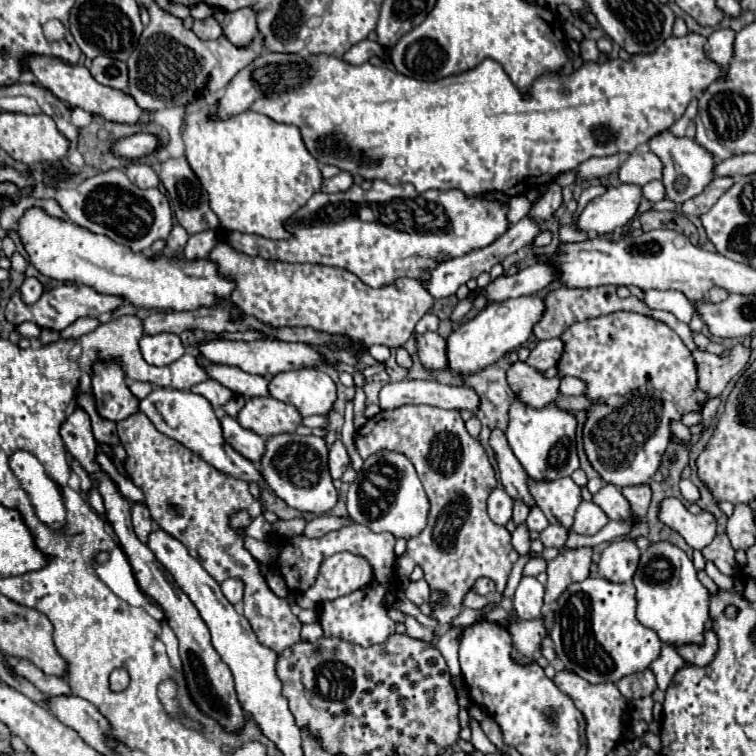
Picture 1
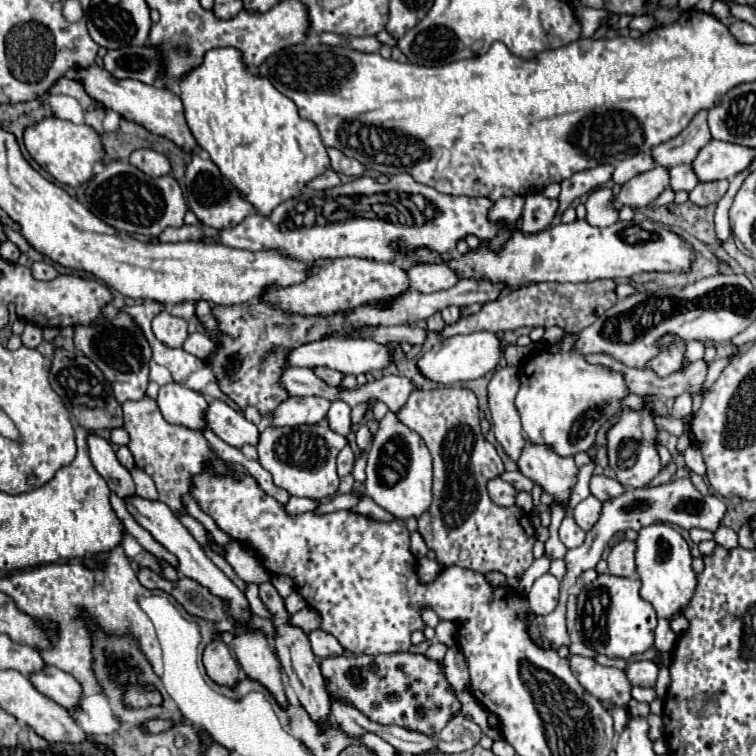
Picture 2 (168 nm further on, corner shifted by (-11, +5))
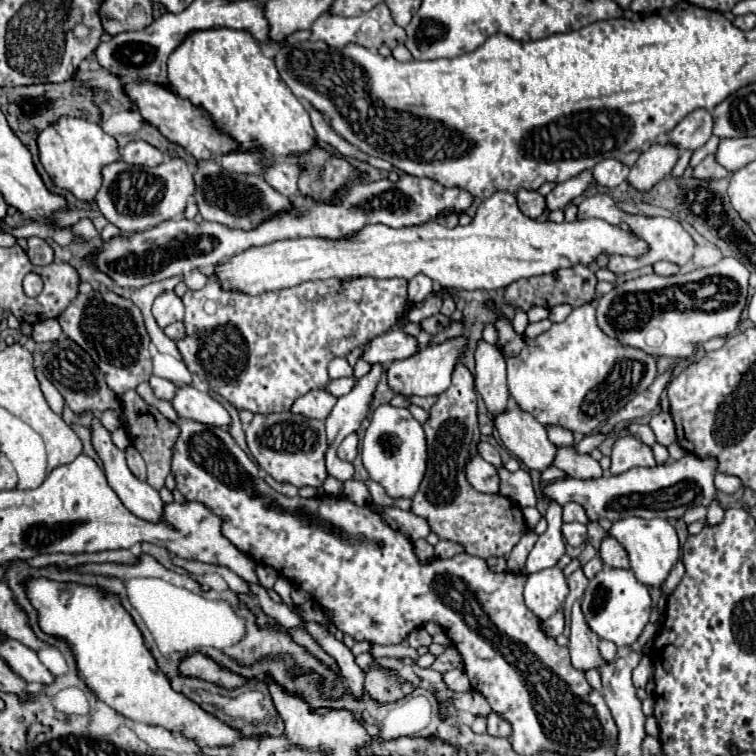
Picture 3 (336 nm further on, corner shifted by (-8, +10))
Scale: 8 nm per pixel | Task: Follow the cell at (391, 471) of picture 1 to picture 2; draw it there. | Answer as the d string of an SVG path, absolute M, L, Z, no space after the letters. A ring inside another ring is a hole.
M387 412L379 422L379 430L369 450L365 494L397 520L421 518L433 502L431 454L425 442L413 430L403 426L393 412Z

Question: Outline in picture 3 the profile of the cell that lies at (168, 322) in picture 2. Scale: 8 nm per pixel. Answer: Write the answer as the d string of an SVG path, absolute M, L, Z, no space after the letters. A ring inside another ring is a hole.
M164 291L164 293L160 293L160 297L156 297L152 313L160 327L166 327L174 321L182 321L182 317L184 317L182 299L174 291Z

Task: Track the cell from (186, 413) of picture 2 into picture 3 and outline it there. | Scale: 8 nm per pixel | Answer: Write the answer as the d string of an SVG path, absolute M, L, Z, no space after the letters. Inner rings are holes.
M156 375L150 377L150 387L152 387L156 397L166 399L166 401L170 401L176 395L176 385L172 385L170 381L166 381L162 377L156 377Z

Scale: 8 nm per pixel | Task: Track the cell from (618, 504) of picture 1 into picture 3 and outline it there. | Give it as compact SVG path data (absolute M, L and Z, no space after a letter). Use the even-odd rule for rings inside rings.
M574 445L556 447L556 461L552 461L558 469L566 471L570 477L576 479L596 479L602 477L602 469L598 461L594 461L590 455L576 453Z

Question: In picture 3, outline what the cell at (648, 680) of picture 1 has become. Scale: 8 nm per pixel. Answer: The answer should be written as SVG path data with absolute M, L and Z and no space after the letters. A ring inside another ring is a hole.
M642 657L640 665L638 665L638 667L634 669L634 673L632 673L634 685L636 685L636 687L646 687L648 679L652 677L652 673L654 673L654 669L652 669L652 663L650 663L650 659L648 659L648 657Z

